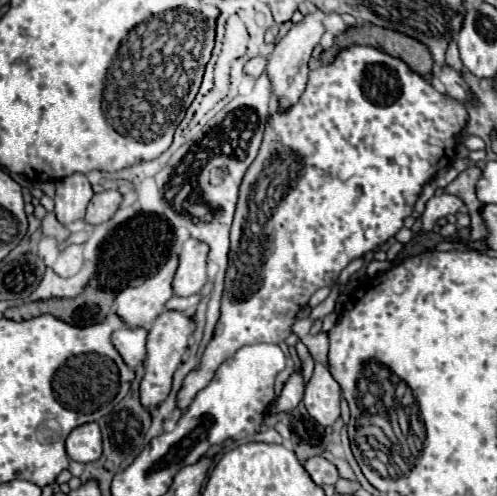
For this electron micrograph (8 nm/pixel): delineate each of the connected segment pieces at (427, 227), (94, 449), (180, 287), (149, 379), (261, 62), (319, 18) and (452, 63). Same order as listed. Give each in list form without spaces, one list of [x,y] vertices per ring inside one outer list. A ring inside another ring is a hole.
[[[443,193],[443,195],[433,195],[427,203],[425,203],[425,211],[421,213],[421,227],[423,231],[431,231],[437,223],[437,219],[449,215],[449,213],[457,213],[463,207],[463,201],[455,195]]]
[[[87,423],[71,431],[67,437],[67,455],[73,461],[89,463],[101,457],[101,431],[97,423]]]
[[[187,239],[179,249],[179,269],[173,279],[173,289],[181,297],[195,295],[207,283],[209,245],[197,239]]]
[[[165,311],[165,313],[161,313],[155,319],[155,323],[151,325],[149,337],[147,337],[145,375],[143,375],[143,381],[141,381],[141,403],[147,409],[157,407],[169,395],[173,373],[181,365],[181,361],[183,361],[183,353],[187,349],[187,339],[189,339],[191,331],[193,331],[193,321],[187,319],[185,315],[177,313],[177,311]]]
[[[261,57],[251,59],[251,61],[245,65],[243,71],[245,71],[247,75],[251,75],[251,77],[259,77],[259,75],[265,71],[265,59],[261,59]]]
[[[311,9],[299,23],[295,23],[289,29],[289,33],[283,39],[279,39],[279,43],[275,45],[275,51],[271,53],[267,73],[271,77],[271,83],[273,83],[273,89],[275,89],[275,95],[277,95],[277,103],[279,103],[281,109],[287,109],[289,105],[293,105],[299,99],[299,95],[303,93],[303,89],[305,89],[307,73],[309,73],[307,63],[311,59],[311,51],[319,43],[321,35],[325,33],[323,19],[325,19],[323,11]]]
[[[451,41],[451,43],[449,43],[445,63],[447,63],[449,67],[453,67],[455,71],[461,71],[461,69],[463,69],[463,63],[461,63],[461,59],[459,59],[459,51],[457,51],[457,43],[455,43],[455,41]]]

